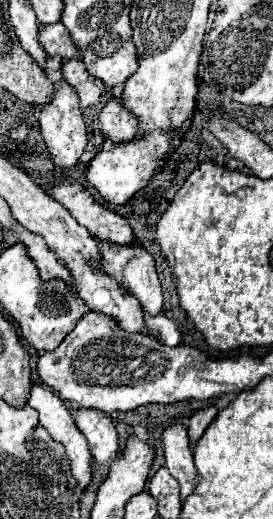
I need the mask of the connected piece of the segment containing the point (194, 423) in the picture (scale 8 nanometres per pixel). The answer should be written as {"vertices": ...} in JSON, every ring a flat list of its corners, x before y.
{"vertices":[[206,406,202,410,196,410,190,418,188,418,188,436,190,436,190,446,194,448,196,442,202,438,204,430,210,426,210,422,214,420,214,416,218,414,216,406]]}

